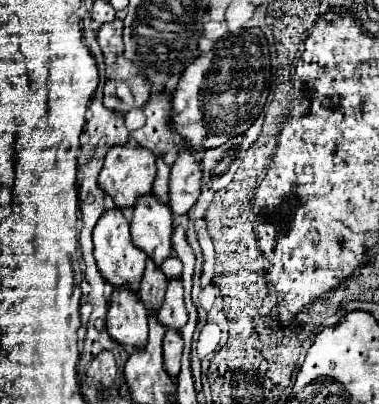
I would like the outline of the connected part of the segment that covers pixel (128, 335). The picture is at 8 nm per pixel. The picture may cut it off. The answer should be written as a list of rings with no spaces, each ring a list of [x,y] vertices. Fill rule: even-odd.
[[[114,287],[106,327],[112,339],[126,347],[140,347],[148,339],[148,311],[140,295],[132,295],[126,287]]]

